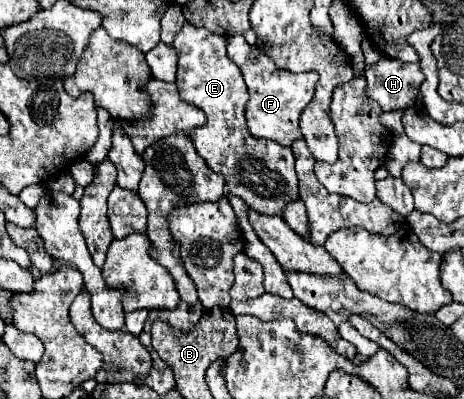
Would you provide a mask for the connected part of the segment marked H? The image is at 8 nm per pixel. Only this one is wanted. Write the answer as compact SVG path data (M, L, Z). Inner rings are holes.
M382 56L376 64L364 68L366 94L382 104L382 110L404 110L414 104L414 94L424 82L418 64L404 64Z

